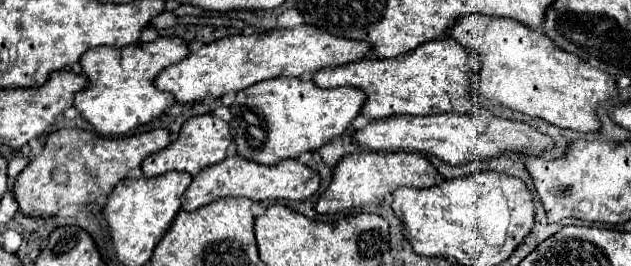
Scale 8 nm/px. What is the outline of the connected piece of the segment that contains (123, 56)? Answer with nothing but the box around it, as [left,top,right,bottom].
[75,36,189,134]

